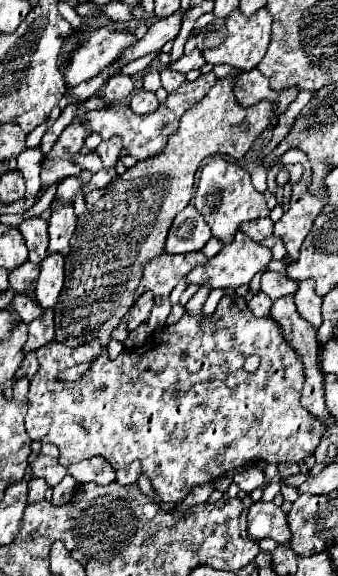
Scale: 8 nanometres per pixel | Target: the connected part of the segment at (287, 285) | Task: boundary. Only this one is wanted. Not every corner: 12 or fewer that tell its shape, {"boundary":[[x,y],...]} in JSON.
{"boundary":[[266,271],[260,291],[270,299],[292,295],[296,283],[282,273]]}

